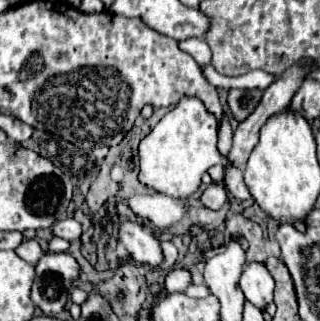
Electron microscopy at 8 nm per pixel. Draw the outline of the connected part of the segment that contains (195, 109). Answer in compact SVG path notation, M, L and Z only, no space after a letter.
M181 98L181 102L161 118L161 122L141 140L139 144L139 182L145 184L147 188L171 196L171 198L189 198L199 186L201 186L201 176L211 168L211 166L226 166L228 160L219 154L217 150L217 122L215 116L211 116L203 102L197 98Z

